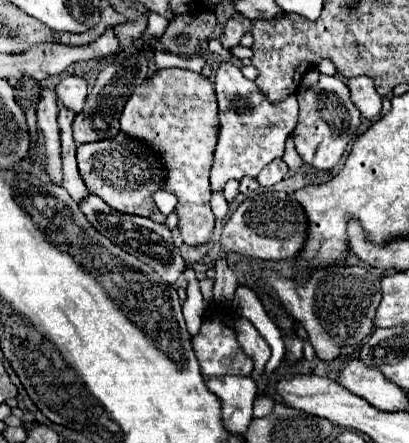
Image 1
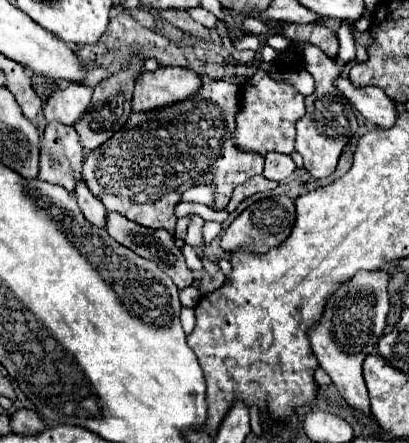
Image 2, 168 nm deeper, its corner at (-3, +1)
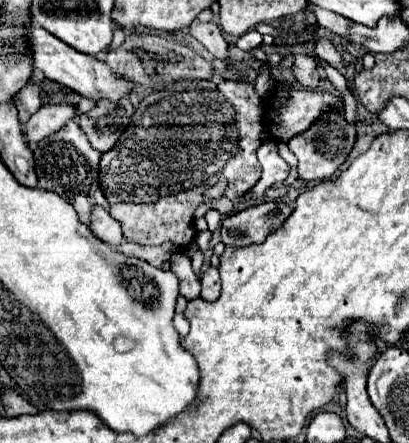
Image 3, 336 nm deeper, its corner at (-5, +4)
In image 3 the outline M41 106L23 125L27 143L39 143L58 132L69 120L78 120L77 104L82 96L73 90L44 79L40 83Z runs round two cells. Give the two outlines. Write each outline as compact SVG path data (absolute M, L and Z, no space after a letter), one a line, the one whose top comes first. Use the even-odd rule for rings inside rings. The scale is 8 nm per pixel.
M44 79L40 83L40 98L41 105L69 104L77 107L82 96L58 82Z
M69 104L41 105L23 125L27 143L39 143L58 132L69 120L78 120L78 108Z

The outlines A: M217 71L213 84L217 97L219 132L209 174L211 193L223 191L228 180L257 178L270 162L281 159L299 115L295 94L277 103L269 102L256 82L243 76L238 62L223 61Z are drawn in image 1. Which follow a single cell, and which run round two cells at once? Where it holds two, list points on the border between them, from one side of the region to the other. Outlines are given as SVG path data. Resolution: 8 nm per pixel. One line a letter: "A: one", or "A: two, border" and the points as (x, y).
A: one

